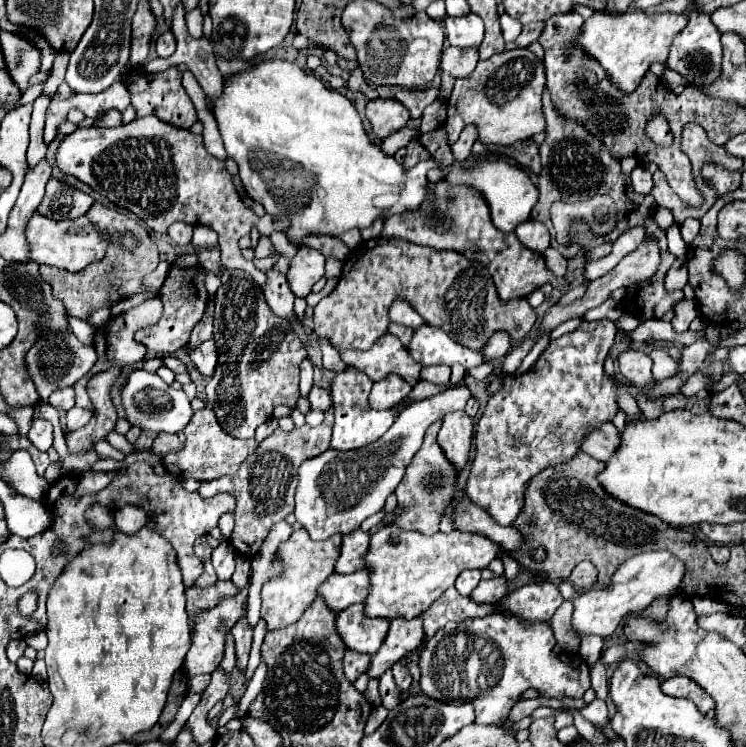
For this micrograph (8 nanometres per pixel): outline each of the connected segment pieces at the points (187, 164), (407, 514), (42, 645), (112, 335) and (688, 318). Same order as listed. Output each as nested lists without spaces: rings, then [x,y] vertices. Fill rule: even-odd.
[[[147,115],[133,119],[129,125],[111,129],[77,129],[61,141],[55,161],[59,171],[83,181],[117,207],[135,213],[155,233],[167,233],[169,225],[175,221],[215,229],[219,233],[221,263],[227,269],[247,271],[259,286],[266,283],[265,273],[257,271],[252,261],[243,259],[239,239],[253,227],[266,236],[273,231],[287,233],[287,217],[269,214],[258,217],[245,207],[225,163],[205,151],[201,135],[193,135],[189,129],[177,129],[155,115]]]
[[[433,423],[429,425],[427,433],[425,433],[425,441],[421,445],[421,449],[415,453],[413,461],[409,463],[403,481],[399,483],[399,487],[395,489],[399,507],[403,507],[405,511],[395,519],[395,525],[399,525],[401,529],[407,531],[419,531],[419,533],[437,533],[439,531],[439,521],[443,515],[443,509],[447,507],[447,501],[451,501],[451,495],[455,491],[455,483],[457,483],[457,475],[453,465],[443,457],[441,447],[437,445],[437,431],[439,431],[441,423]]]
[[[45,631],[35,632],[25,638],[27,645],[33,647],[35,650],[45,650],[48,644],[48,639]]]
[[[149,299],[149,301],[143,301],[143,303],[139,303],[137,307],[125,311],[125,313],[119,313],[119,315],[115,315],[115,317],[109,317],[109,319],[95,331],[93,347],[95,347],[95,351],[97,351],[97,363],[91,367],[91,371],[89,371],[83,379],[79,379],[79,381],[73,385],[75,395],[77,395],[77,405],[79,405],[79,407],[91,407],[91,399],[89,399],[85,387],[87,387],[87,381],[89,381],[93,375],[103,373],[103,371],[107,371],[107,369],[111,369],[111,367],[127,367],[127,365],[135,365],[135,363],[143,361],[147,349],[145,349],[143,345],[139,345],[139,343],[133,339],[133,335],[135,335],[137,329],[157,323],[157,319],[161,317],[161,313],[163,313],[161,301],[159,301],[159,299]]]
[[[683,297],[679,303],[673,305],[673,313],[675,313],[673,319],[671,319],[673,329],[679,331],[679,333],[683,333],[683,331],[689,329],[689,323],[699,315],[699,307],[695,305],[693,299],[685,299]]]

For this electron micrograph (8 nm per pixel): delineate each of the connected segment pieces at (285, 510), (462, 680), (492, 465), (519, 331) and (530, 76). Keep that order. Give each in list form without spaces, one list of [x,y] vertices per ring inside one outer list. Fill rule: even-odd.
[[[321,423],[317,427],[293,427],[291,431],[275,429],[273,435],[263,439],[255,453],[243,461],[239,471],[227,477],[201,481],[199,493],[221,493],[231,491],[235,483],[235,499],[237,499],[237,511],[235,511],[235,529],[231,535],[231,545],[235,551],[239,551],[245,557],[255,557],[259,553],[261,543],[265,541],[269,529],[273,523],[285,519],[285,515],[293,513],[293,495],[297,487],[297,471],[303,459],[311,459],[321,455],[329,447],[331,439],[331,425]],[[245,519],[245,521],[239,521]]]
[[[491,613],[483,619],[467,619],[463,623],[447,623],[427,641],[427,647],[421,651],[421,689],[427,697],[449,705],[473,705],[475,723],[479,725],[499,725],[505,721],[509,709],[519,701],[521,693],[527,689],[537,689],[541,697],[549,699],[581,699],[591,687],[589,667],[579,657],[579,653],[569,653],[567,661],[559,659],[553,651],[555,637],[547,623],[519,621],[519,617],[509,617],[507,613]]]
[[[609,319],[583,321],[573,333],[551,341],[543,355],[537,359],[535,367],[531,367],[527,373],[521,377],[507,377],[507,381],[503,381],[503,389],[499,389],[499,393],[489,399],[477,425],[477,453],[471,461],[471,475],[467,479],[465,493],[497,523],[511,525],[515,521],[523,507],[523,491],[533,475],[543,471],[547,465],[557,465],[575,457],[581,439],[601,423],[615,417],[619,409],[615,401],[615,381],[603,371],[603,363],[615,341],[615,335],[617,329]]]
[[[379,237],[351,249],[337,287],[315,307],[313,331],[319,339],[329,339],[335,349],[367,351],[387,333],[387,311],[397,297],[407,299],[425,323],[441,327],[451,339],[479,351],[497,331],[507,331],[511,341],[523,341],[537,319],[535,309],[523,297],[503,303],[483,265],[455,251],[437,253],[403,239]]]
[[[515,49],[497,53],[487,61],[479,61],[469,77],[457,79],[447,103],[447,119],[443,123],[447,141],[453,145],[467,125],[475,125],[479,141],[485,145],[513,145],[545,131],[541,95],[545,87],[545,65],[529,51]]]

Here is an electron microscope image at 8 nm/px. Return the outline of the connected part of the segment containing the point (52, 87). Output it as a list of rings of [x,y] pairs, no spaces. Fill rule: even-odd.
[[[62,51],[58,53],[48,80],[45,82],[42,94],[48,95],[51,98],[55,95],[59,85],[64,81],[65,72],[70,59],[70,52]]]

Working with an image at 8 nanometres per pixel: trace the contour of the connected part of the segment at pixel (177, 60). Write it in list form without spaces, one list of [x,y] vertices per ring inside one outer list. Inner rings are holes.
[[[179,5],[175,9],[175,19],[173,19],[173,35],[177,39],[177,53],[173,53],[167,59],[156,58],[144,65],[133,67],[137,71],[143,73],[157,73],[165,71],[171,66],[185,63],[189,67],[189,71],[195,75],[195,79],[199,81],[199,85],[203,87],[203,91],[209,97],[217,97],[221,95],[223,89],[223,77],[221,71],[215,65],[215,57],[213,57],[213,47],[211,43],[201,37],[201,39],[193,39],[187,33],[187,25],[185,25],[185,11],[183,5]]]

